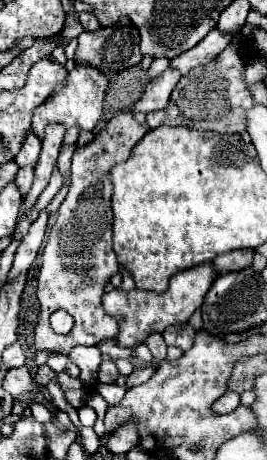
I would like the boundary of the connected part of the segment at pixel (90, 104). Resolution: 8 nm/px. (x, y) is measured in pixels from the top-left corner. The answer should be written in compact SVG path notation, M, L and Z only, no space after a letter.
M90 66L74 68L66 76L64 84L58 86L56 92L52 92L52 96L40 108L36 108L36 112L32 116L32 132L36 132L36 136L40 136L40 140L42 140L44 128L48 124L64 124L64 128L78 126L80 130L94 130L102 116L106 86L108 86L108 78L104 74L100 74L98 70L94 70Z

